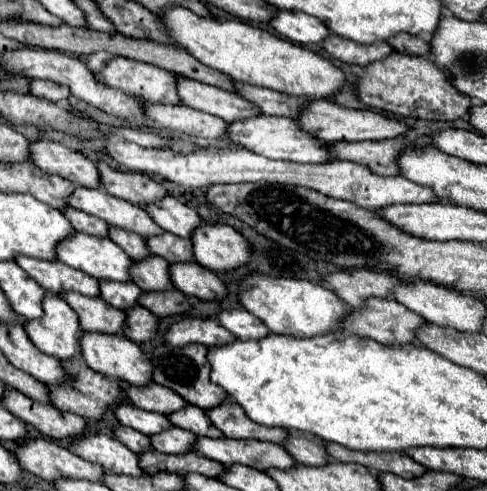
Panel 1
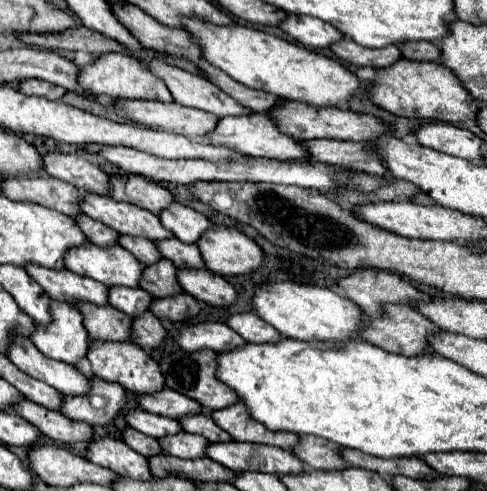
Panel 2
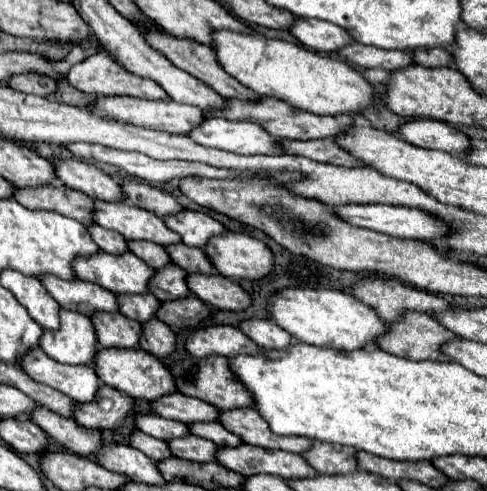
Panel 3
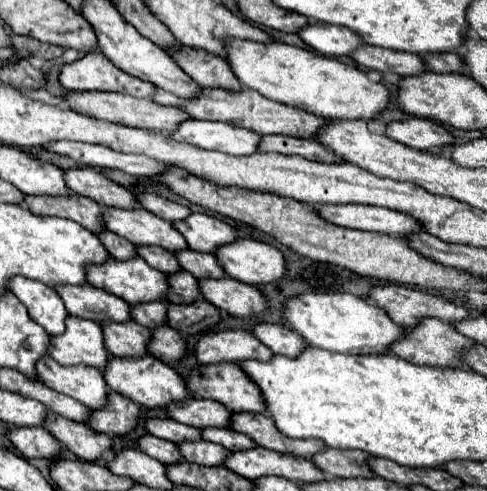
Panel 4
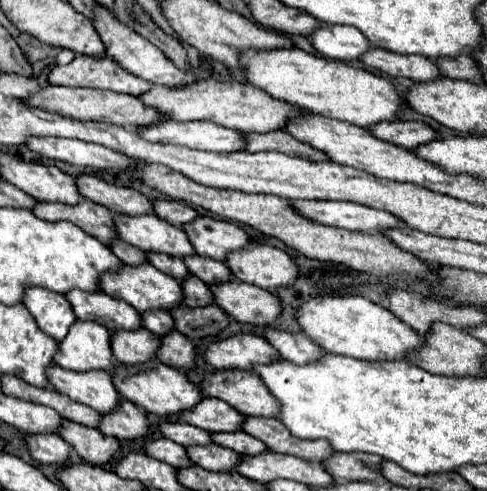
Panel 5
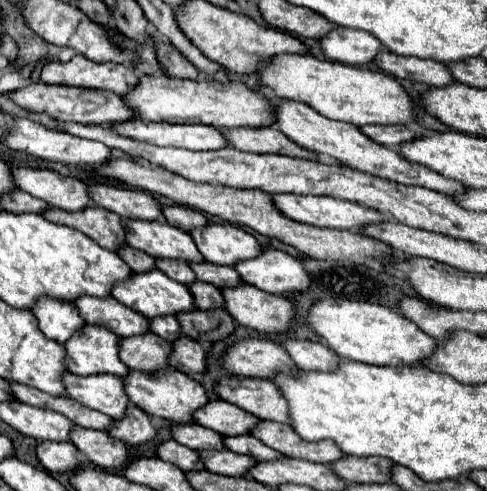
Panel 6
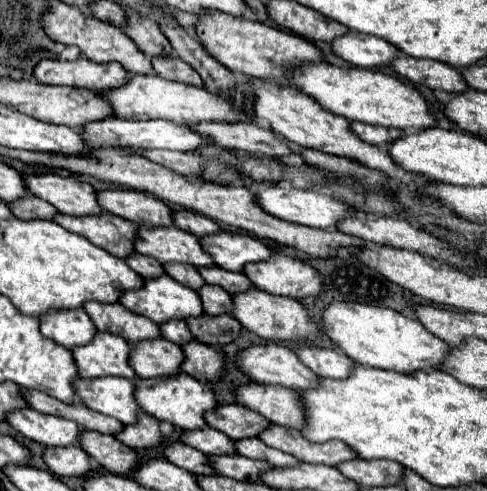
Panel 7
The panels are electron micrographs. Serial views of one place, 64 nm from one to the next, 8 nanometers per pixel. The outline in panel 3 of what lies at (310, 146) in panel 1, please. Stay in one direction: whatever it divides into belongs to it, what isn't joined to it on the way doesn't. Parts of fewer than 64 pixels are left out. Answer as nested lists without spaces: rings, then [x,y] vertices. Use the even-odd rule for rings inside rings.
[[[210,118],[204,120],[204,124],[200,124],[198,128],[192,128],[192,132],[188,132],[186,136],[208,148],[220,148],[234,154],[282,154],[278,146],[278,138],[272,138],[270,134],[266,134],[262,126],[252,122],[230,122],[224,118]]]

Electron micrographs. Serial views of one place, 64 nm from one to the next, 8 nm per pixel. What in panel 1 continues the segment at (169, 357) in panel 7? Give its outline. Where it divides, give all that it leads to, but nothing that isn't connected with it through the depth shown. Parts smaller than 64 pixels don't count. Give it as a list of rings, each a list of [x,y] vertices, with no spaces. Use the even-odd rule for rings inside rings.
[[[68,292],[62,296],[78,314],[80,326],[84,332],[100,332],[100,334],[122,334],[126,314],[122,310],[112,308],[104,300],[80,296],[76,292]]]

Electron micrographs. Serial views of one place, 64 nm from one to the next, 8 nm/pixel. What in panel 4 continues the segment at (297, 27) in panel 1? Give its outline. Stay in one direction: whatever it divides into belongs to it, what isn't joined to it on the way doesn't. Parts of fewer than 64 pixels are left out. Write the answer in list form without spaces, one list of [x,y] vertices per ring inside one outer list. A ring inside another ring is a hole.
[[[312,22],[298,34],[310,48],[324,56],[350,56],[356,48],[362,46],[360,36],[356,36],[356,32],[350,28],[324,22]]]

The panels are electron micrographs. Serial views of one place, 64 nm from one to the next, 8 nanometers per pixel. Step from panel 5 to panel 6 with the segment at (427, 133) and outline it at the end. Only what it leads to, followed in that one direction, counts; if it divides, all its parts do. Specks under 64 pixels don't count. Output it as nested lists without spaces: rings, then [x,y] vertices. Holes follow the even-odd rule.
[[[362,126],[360,130],[364,130],[370,140],[380,142],[380,144],[390,146],[390,148],[392,146],[398,148],[400,144],[416,138],[414,132],[410,128],[406,128],[406,126]]]

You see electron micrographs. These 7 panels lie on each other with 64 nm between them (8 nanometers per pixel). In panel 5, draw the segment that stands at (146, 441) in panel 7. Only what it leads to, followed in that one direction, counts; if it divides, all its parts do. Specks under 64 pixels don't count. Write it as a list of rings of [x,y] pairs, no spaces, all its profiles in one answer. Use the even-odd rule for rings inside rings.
[[[124,400],[114,412],[104,414],[98,430],[118,440],[136,440],[148,434],[148,418],[136,404]]]

